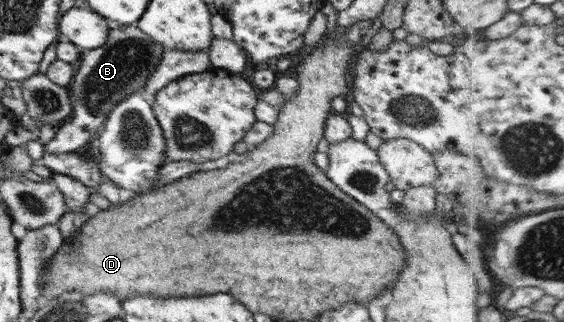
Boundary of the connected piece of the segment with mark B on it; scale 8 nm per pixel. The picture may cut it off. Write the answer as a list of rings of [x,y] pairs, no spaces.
[[[134,23],[121,26],[119,29],[108,29],[107,41],[98,48],[82,50],[79,58],[79,69],[65,89],[71,101],[69,121],[55,127],[55,137],[43,149],[47,153],[59,154],[75,152],[83,147],[90,137],[100,132],[107,115],[129,93],[140,92],[151,72],[162,59],[164,49],[156,44]]]

